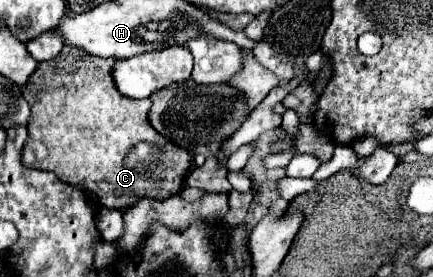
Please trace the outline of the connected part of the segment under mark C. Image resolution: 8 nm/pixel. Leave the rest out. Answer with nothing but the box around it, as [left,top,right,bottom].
[22,46,192,210]

